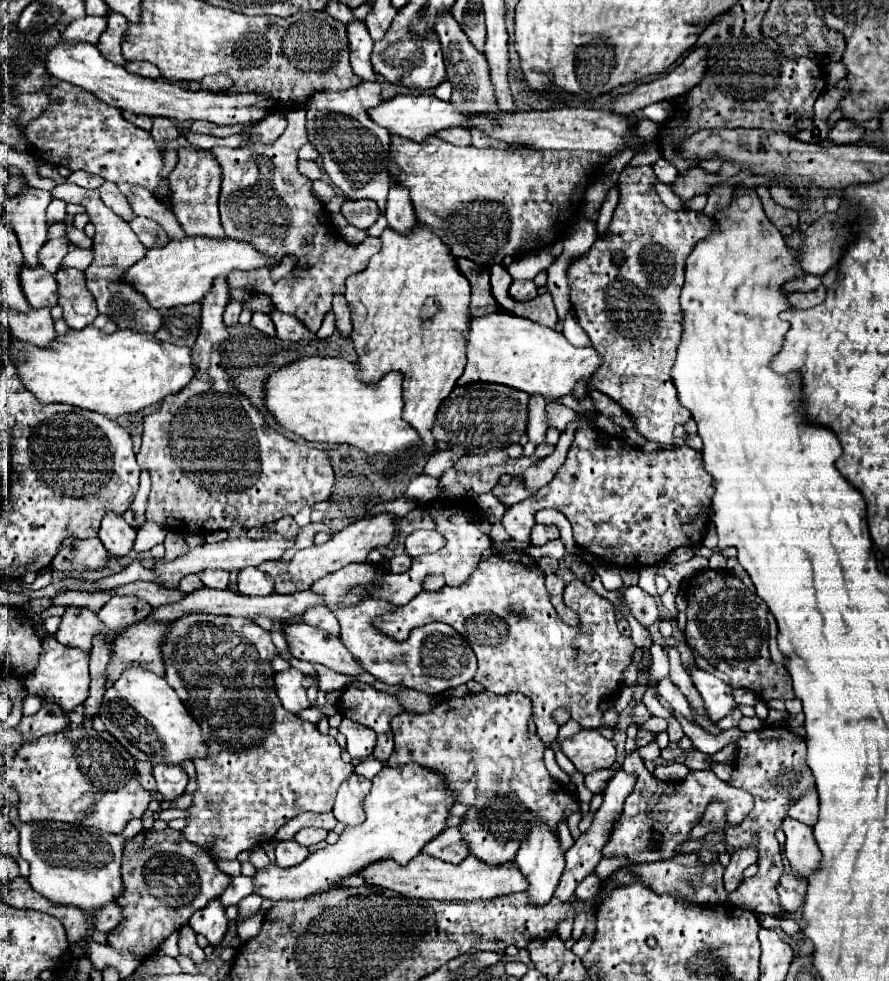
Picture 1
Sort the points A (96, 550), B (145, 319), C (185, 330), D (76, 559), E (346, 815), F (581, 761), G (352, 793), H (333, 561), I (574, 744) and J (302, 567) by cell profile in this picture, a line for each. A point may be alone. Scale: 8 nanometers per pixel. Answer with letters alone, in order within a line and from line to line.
A D
B
C
E G
F I
H J

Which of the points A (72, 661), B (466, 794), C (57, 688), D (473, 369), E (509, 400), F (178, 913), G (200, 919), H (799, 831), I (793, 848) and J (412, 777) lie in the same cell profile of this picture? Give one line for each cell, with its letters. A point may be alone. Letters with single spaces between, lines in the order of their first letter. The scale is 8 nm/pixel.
A C
B
D
E
F
G
H I
J

